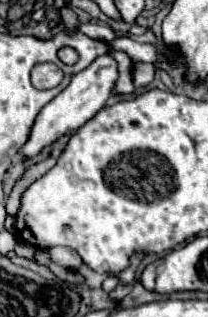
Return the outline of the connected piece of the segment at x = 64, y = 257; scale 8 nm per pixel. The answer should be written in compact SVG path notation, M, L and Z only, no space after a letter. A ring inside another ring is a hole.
M36 247L36 251L44 251L50 255L50 259L56 263L56 265L62 265L66 269L78 269L82 265L82 259L76 251L72 249L66 249L66 247Z

